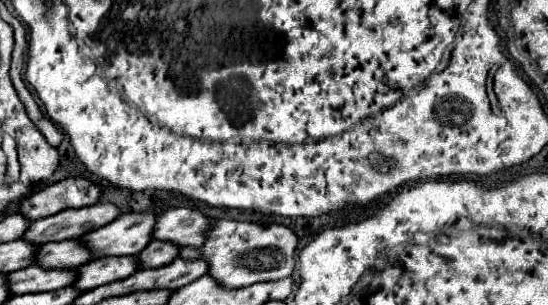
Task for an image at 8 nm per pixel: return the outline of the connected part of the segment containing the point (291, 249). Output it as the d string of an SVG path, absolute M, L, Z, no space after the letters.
M218 219L208 235L202 249L184 247L180 251L182 259L204 259L210 265L210 275L226 287L248 287L258 281L276 281L290 277L294 271L294 253L298 247L298 237L286 225L258 225L246 221L226 221Z

